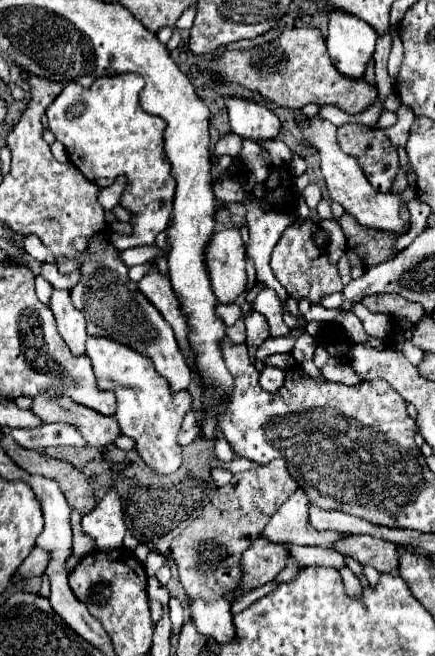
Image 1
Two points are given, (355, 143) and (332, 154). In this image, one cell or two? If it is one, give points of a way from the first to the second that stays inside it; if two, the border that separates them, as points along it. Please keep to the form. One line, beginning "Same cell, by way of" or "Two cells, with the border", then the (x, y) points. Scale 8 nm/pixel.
Two cells, with the border (338, 127), (337, 142), (341, 150), (357, 160), (371, 186), (382, 193), (392, 191)

